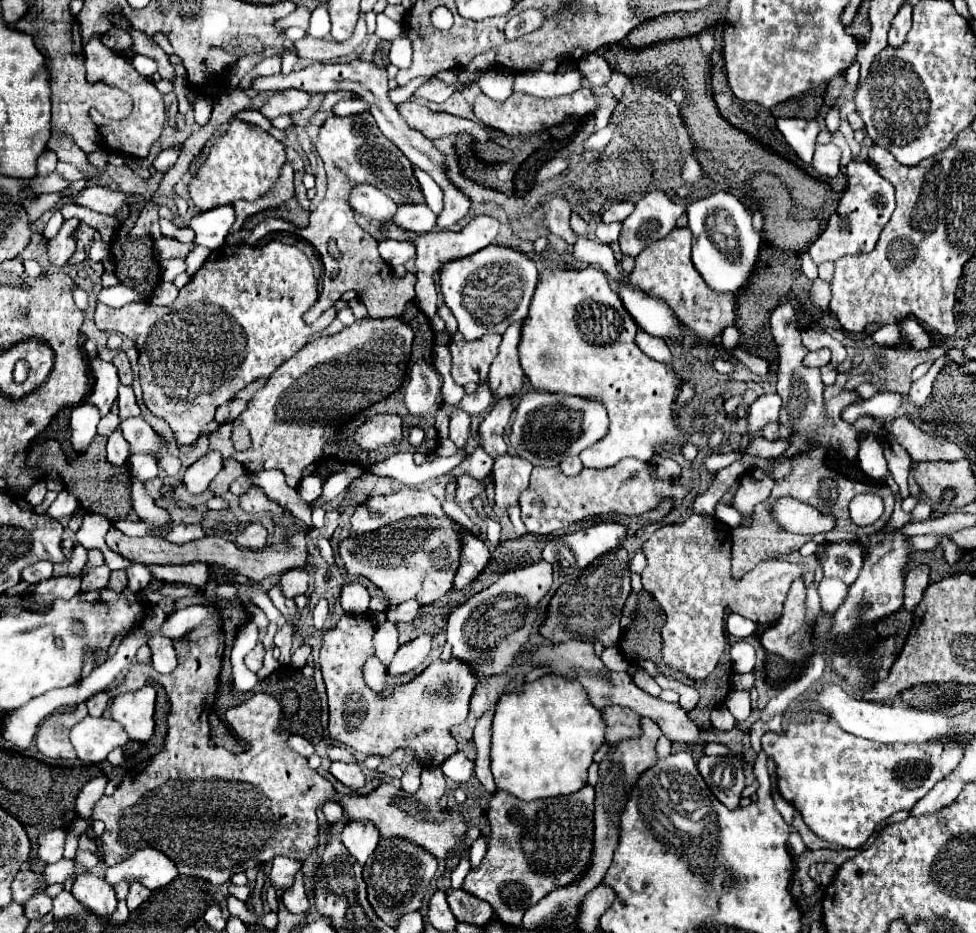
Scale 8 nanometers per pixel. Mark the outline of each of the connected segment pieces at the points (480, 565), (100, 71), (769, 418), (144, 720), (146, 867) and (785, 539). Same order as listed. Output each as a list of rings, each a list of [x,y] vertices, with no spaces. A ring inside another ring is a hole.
[[[469,530],[459,532],[459,542],[461,542],[461,562],[459,562],[453,584],[455,588],[465,588],[485,568],[491,554],[487,546],[481,540],[477,540]]]
[[[95,34],[89,42],[85,42],[83,54],[85,54],[85,68],[87,68],[89,82],[103,82],[107,86],[125,90],[133,98],[133,110],[123,120],[111,120],[111,118],[105,118],[103,114],[99,114],[97,110],[89,110],[93,122],[97,124],[101,134],[105,134],[105,144],[109,146],[109,150],[117,150],[117,154],[145,158],[151,152],[153,144],[159,140],[161,130],[167,122],[167,106],[163,102],[163,94],[153,86],[153,82],[149,78],[139,76],[131,68],[129,60],[125,56],[109,50],[101,42],[101,34]]]
[[[777,392],[759,396],[749,408],[747,432],[759,436],[765,424],[779,422],[779,408],[781,408],[781,396]]]
[[[143,686],[135,692],[125,692],[113,698],[111,716],[123,726],[131,740],[147,742],[153,734],[153,708],[155,708],[155,688]]]
[[[143,848],[143,850],[135,852],[133,856],[129,856],[127,860],[115,864],[113,868],[107,868],[107,872],[105,872],[105,880],[107,882],[113,882],[113,884],[119,884],[123,880],[127,880],[127,882],[141,882],[149,890],[157,890],[157,888],[167,886],[175,876],[177,876],[177,866],[163,852],[159,852],[155,848]]]
[[[757,504],[755,510],[753,510],[753,522],[751,526],[745,526],[745,528],[735,528],[735,542],[733,542],[733,548],[731,548],[731,556],[733,556],[733,578],[741,578],[745,576],[749,570],[753,570],[761,560],[767,560],[767,558],[777,558],[777,556],[783,556],[783,554],[789,554],[789,552],[797,552],[805,542],[809,540],[815,540],[815,542],[833,542],[835,540],[835,534],[815,534],[815,536],[801,536],[801,534],[791,534],[787,530],[783,530],[777,522],[771,520],[771,514],[769,514],[769,508],[767,504]]]

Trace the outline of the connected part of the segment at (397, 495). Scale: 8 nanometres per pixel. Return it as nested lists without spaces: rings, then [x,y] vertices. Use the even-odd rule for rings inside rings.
[[[401,488],[399,492],[393,492],[393,494],[387,494],[387,496],[373,496],[367,502],[359,504],[353,518],[351,518],[349,534],[373,532],[373,530],[379,530],[381,526],[387,526],[391,522],[399,522],[399,520],[415,518],[415,516],[435,516],[435,518],[441,518],[441,520],[455,522],[451,516],[447,516],[443,512],[441,502],[431,492],[421,492],[421,490],[415,490],[415,488]]]

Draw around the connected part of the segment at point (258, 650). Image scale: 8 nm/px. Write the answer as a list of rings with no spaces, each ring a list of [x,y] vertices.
[[[259,642],[247,656],[245,656],[245,664],[251,672],[259,672],[263,666],[263,658],[265,658],[265,646],[263,642]]]

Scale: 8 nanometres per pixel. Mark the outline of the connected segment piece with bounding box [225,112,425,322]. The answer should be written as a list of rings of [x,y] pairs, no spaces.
[[[369,112],[339,118],[331,116],[319,130],[319,140],[315,142],[317,154],[321,156],[327,170],[327,194],[315,212],[311,212],[311,222],[307,228],[299,229],[291,222],[281,218],[265,218],[253,230],[237,230],[225,242],[227,244],[247,244],[255,246],[269,232],[291,232],[299,234],[307,242],[311,242],[323,260],[323,290],[319,294],[313,310],[305,314],[307,322],[315,322],[321,312],[331,308],[343,292],[355,290],[359,300],[367,306],[371,318],[391,318],[401,316],[405,306],[415,300],[415,274],[395,276],[391,266],[379,254],[379,242],[373,240],[353,216],[353,208],[349,206],[349,190],[359,184],[371,184],[379,190],[387,192],[387,196],[395,204],[421,204],[425,202],[423,190],[413,176],[413,166],[397,146],[393,146],[377,128],[373,116]]]

